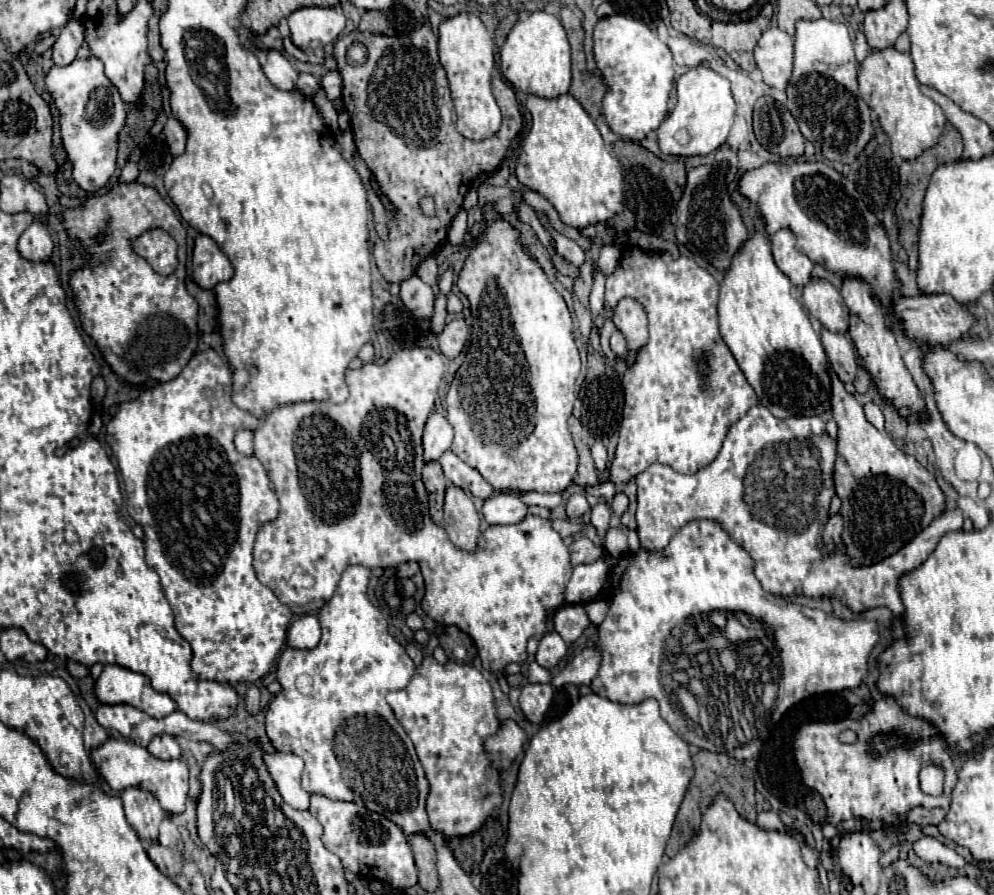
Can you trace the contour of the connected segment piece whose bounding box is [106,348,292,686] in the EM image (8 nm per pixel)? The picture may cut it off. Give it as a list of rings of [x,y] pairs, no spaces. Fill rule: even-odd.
[[[210,348],[204,350],[200,354],[194,354],[192,360],[186,364],[186,368],[182,370],[182,374],[170,382],[164,384],[154,384],[152,388],[146,388],[138,394],[136,400],[126,402],[118,408],[116,416],[110,420],[110,424],[106,426],[106,442],[110,444],[112,452],[118,458],[118,466],[122,472],[122,480],[126,484],[126,494],[128,494],[128,512],[130,516],[136,520],[138,526],[142,526],[144,530],[144,550],[146,550],[146,562],[148,566],[160,576],[160,584],[162,584],[162,592],[174,612],[176,618],[176,630],[178,634],[192,646],[192,660],[190,660],[190,668],[194,674],[198,674],[200,680],[216,680],[222,684],[242,684],[242,682],[256,682],[258,678],[262,678],[270,664],[278,658],[282,642],[286,640],[286,630],[288,624],[292,620],[292,610],[288,606],[284,606],[270,588],[266,588],[252,566],[252,548],[254,548],[254,540],[256,534],[260,530],[260,526],[264,526],[266,522],[276,520],[278,516],[278,496],[270,486],[270,478],[262,466],[262,462],[256,456],[244,456],[240,452],[236,452],[234,448],[234,434],[236,430],[248,428],[248,430],[256,430],[256,426],[260,424],[260,420],[252,414],[248,414],[246,410],[240,410],[238,406],[232,404],[230,400],[230,392],[232,392],[232,370],[230,366]]]

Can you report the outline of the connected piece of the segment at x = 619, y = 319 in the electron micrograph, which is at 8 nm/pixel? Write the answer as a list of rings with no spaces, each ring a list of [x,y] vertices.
[[[626,296],[614,306],[612,320],[614,320],[616,328],[628,340],[626,364],[630,366],[636,360],[636,352],[648,342],[648,316],[646,316],[646,310],[636,298]]]

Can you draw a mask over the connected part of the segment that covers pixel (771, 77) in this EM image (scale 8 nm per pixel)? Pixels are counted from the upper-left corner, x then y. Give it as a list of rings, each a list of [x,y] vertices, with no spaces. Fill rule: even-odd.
[[[768,28],[754,50],[756,64],[764,76],[764,82],[772,88],[786,90],[792,76],[792,58],[794,58],[794,40],[790,34],[784,34],[780,28]]]

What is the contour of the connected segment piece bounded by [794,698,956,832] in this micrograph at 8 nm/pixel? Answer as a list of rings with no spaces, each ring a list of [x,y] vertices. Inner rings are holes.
[[[882,698],[872,704],[870,712],[864,714],[862,720],[840,720],[840,722],[810,722],[804,724],[794,736],[794,756],[800,768],[802,780],[806,786],[820,792],[826,804],[826,820],[837,826],[845,821],[845,817],[856,817],[864,822],[884,822],[888,830],[904,832],[906,814],[912,808],[948,808],[950,800],[946,796],[928,796],[920,790],[918,774],[926,764],[936,764],[944,770],[944,790],[952,790],[956,784],[956,768],[946,750],[946,742],[936,734],[936,730],[924,722],[922,718],[912,718],[900,710],[896,700]],[[842,730],[854,730],[858,734],[856,744],[842,744],[838,734]],[[896,730],[918,740],[914,750],[896,748],[886,756],[872,758],[868,754],[868,746],[872,742],[872,734]]]

